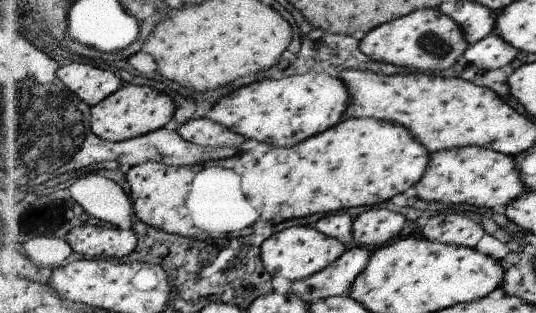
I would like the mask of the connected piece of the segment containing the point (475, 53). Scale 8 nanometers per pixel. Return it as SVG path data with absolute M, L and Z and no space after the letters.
M492 32L484 39L468 46L464 57L469 64L481 71L504 68L518 56L518 49Z

